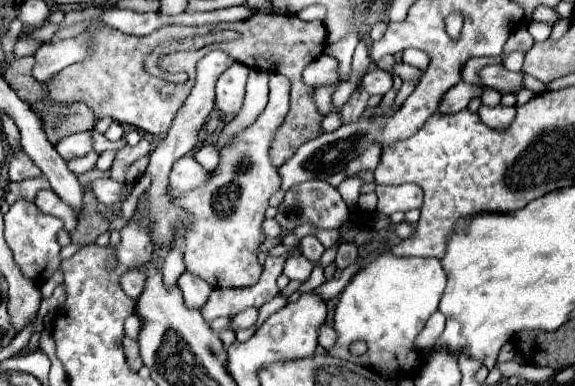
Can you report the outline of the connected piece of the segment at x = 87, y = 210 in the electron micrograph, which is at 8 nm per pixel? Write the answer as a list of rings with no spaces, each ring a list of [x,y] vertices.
[[[86,190],[84,192],[84,208],[82,208],[82,216],[78,220],[78,230],[72,232],[72,242],[86,246],[92,244],[100,234],[108,232],[110,222],[104,218],[104,214],[98,212],[98,200],[96,196]]]

